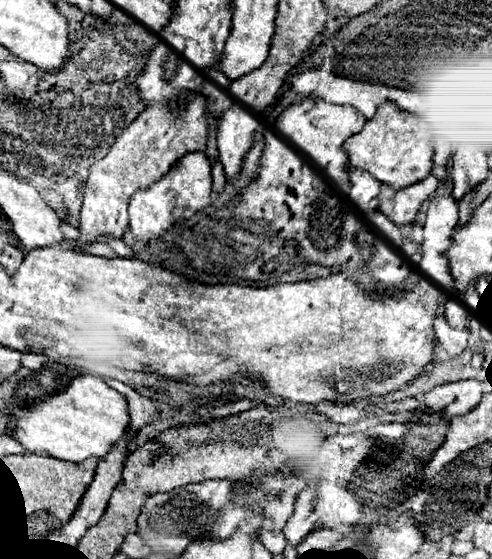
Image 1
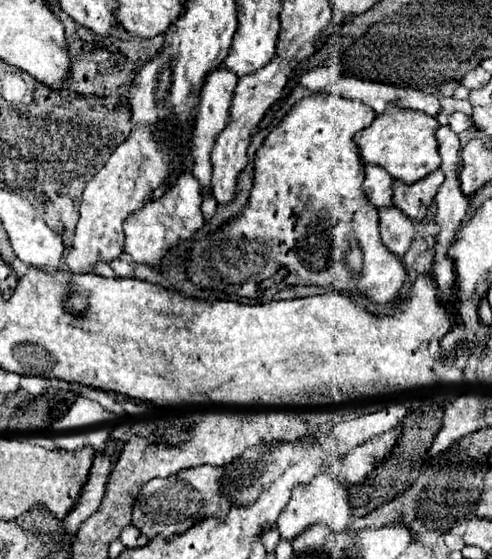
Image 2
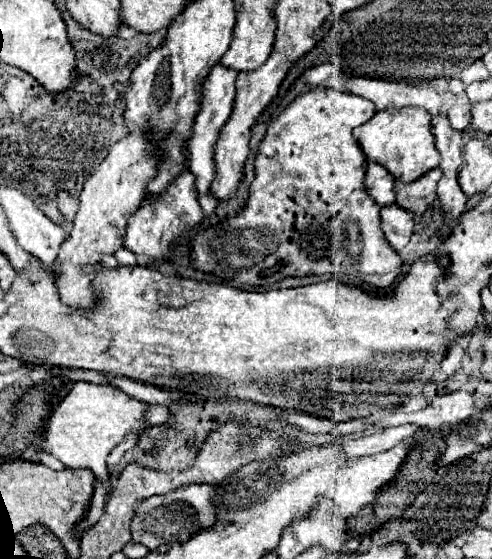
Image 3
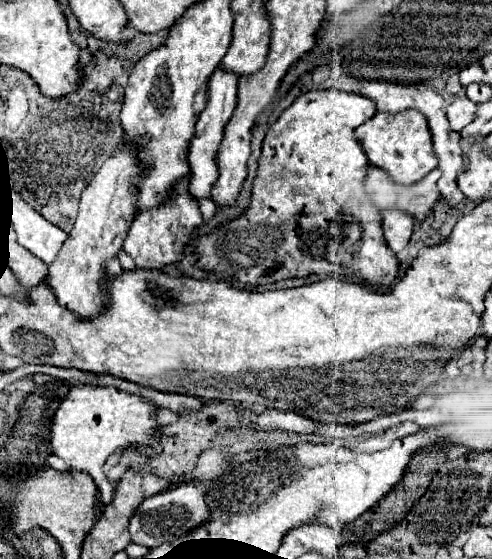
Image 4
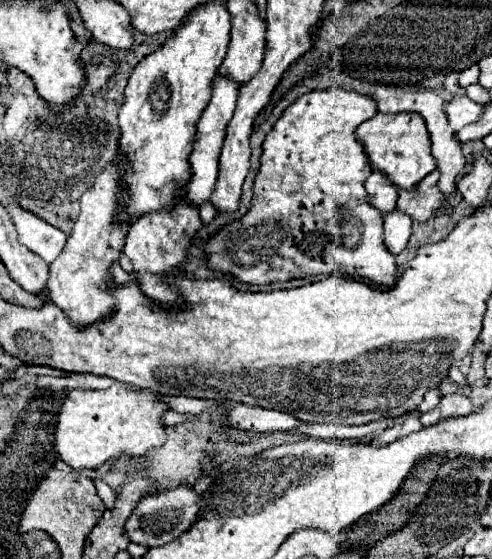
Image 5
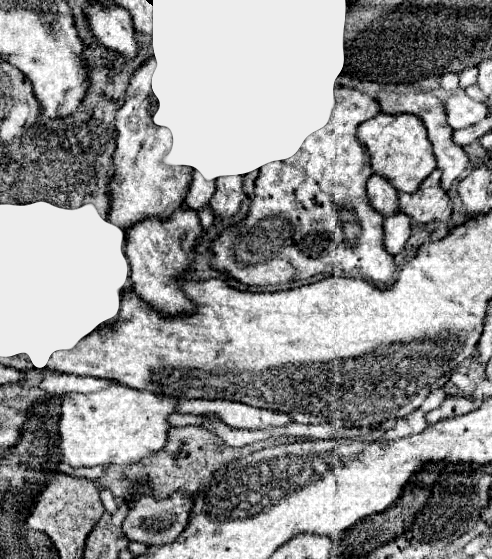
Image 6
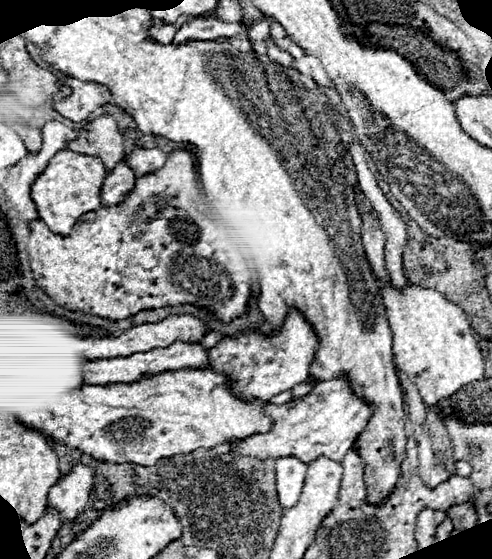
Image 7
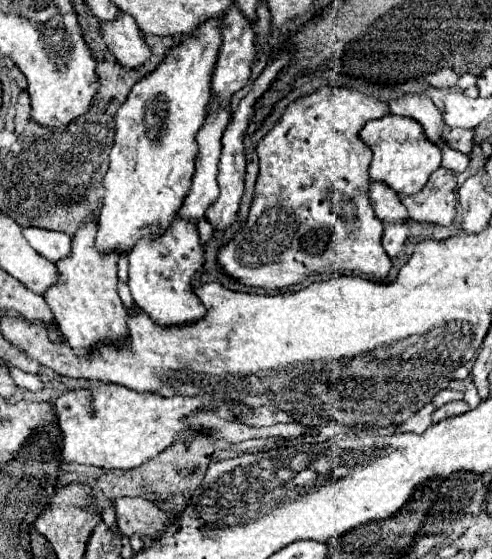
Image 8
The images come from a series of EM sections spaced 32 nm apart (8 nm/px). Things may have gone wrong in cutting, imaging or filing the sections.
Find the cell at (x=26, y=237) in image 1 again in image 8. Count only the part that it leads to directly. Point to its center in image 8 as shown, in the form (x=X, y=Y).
(x=54, y=247)

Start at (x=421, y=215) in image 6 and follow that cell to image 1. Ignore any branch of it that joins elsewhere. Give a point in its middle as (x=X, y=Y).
(x=403, y=207)

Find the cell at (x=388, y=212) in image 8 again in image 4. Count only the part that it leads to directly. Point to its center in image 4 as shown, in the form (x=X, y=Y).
(x=381, y=189)

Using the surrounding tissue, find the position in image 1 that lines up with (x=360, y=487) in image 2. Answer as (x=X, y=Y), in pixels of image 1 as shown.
(x=365, y=496)

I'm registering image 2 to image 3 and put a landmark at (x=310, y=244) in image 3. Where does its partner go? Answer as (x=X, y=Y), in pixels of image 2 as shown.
(x=310, y=254)

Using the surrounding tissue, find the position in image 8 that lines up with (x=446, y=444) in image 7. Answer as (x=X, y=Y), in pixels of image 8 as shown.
(x=16, y=398)

